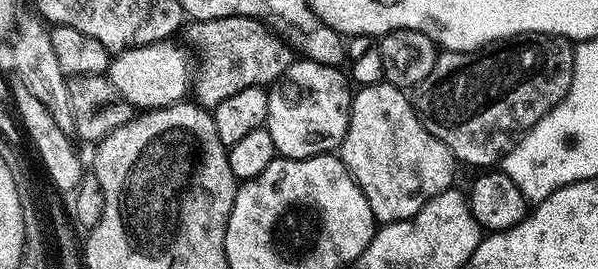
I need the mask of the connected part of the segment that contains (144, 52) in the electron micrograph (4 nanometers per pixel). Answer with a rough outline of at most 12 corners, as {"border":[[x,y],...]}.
{"border":[[173,41],[112,56],[111,85],[135,109],[182,102],[191,63]]}

